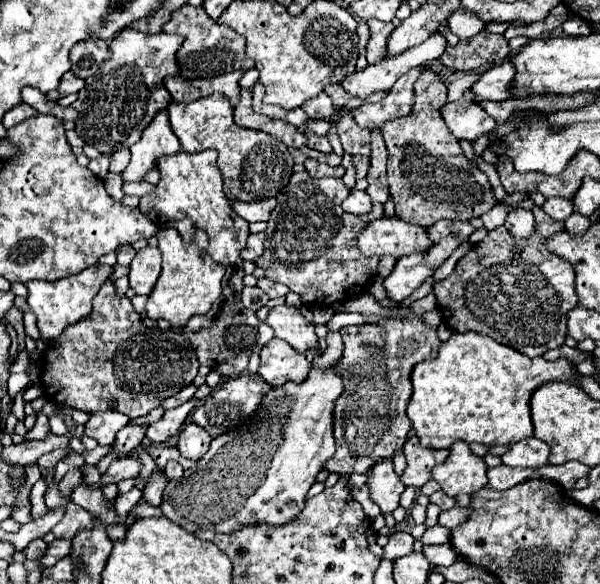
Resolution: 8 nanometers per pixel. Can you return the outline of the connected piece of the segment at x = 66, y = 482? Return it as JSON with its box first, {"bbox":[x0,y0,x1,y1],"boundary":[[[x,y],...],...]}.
{"bbox":[57,469,83,497],"boundary":[[[69,469],[69,471],[67,471],[67,475],[61,479],[61,483],[59,483],[57,487],[59,487],[59,491],[61,491],[65,497],[69,497],[67,489],[75,487],[75,485],[79,483],[79,479],[83,479],[83,475],[81,475],[81,469]]]}

